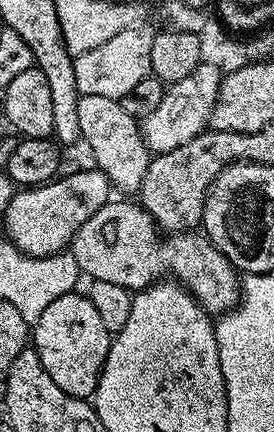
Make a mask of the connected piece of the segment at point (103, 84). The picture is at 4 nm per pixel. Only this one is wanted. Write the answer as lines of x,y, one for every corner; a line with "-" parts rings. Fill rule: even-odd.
128,29
109,37
105,45
88,46
88,51
74,56
77,89
80,95
109,97
121,100
143,78
151,75
152,36
142,35
139,29

